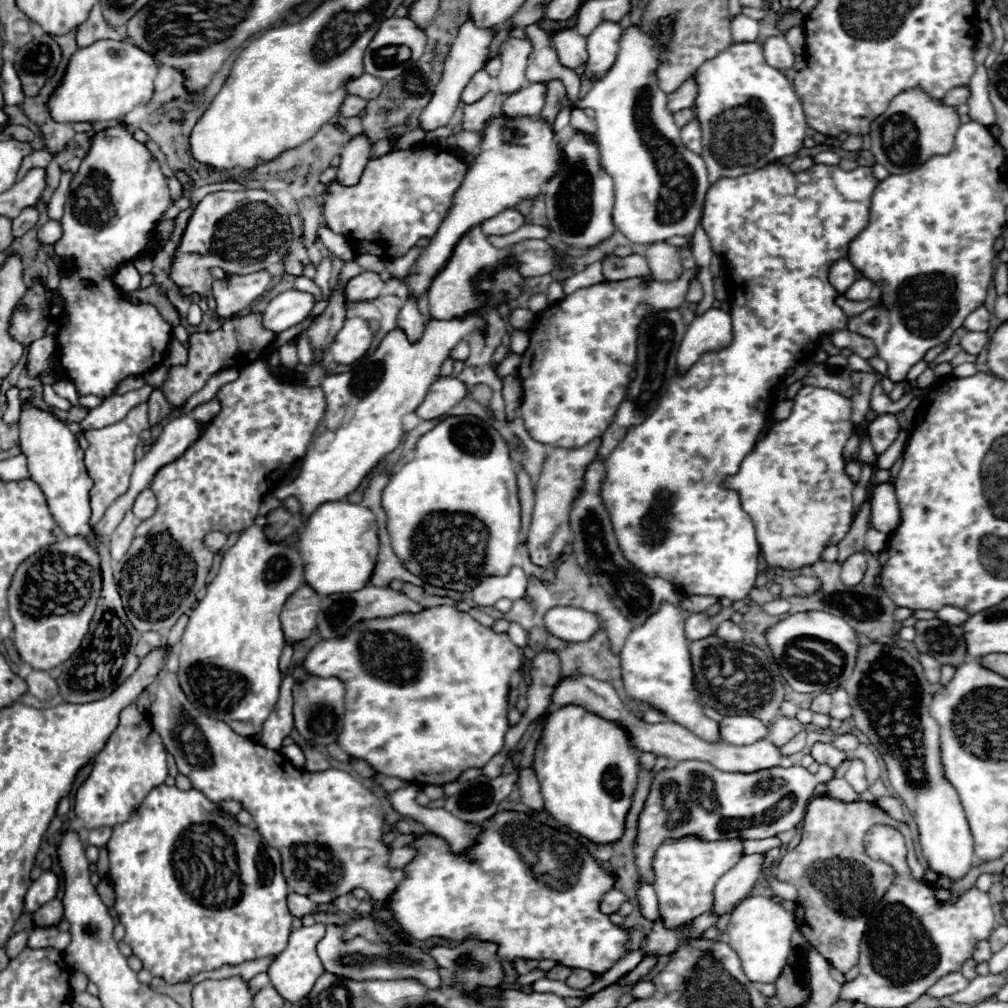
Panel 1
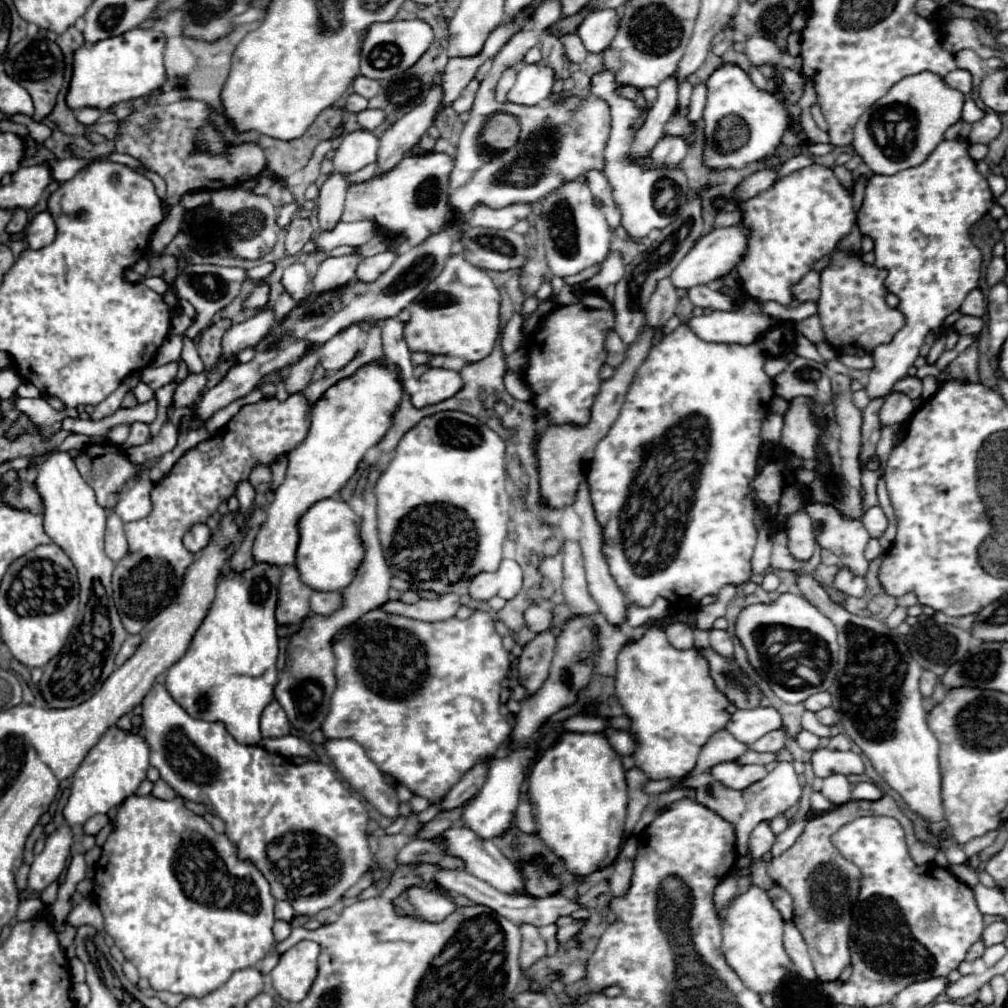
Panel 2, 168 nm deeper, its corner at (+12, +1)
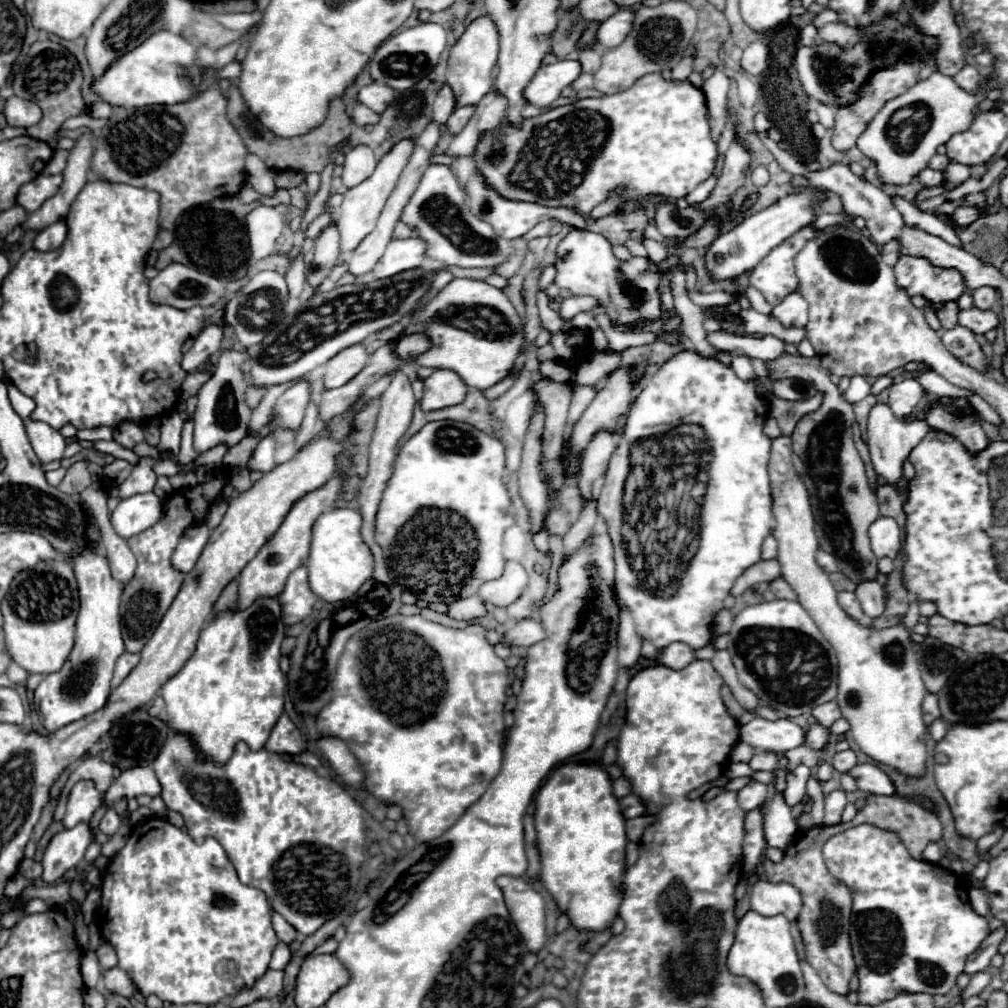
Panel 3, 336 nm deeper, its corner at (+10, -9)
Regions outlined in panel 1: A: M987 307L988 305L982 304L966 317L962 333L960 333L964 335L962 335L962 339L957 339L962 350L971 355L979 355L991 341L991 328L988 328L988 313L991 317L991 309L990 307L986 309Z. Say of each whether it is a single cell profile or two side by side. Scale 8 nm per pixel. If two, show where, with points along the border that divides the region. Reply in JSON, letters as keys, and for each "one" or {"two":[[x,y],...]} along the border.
{"A":{"two":[[962,331],[965,329],[989,331]]}}

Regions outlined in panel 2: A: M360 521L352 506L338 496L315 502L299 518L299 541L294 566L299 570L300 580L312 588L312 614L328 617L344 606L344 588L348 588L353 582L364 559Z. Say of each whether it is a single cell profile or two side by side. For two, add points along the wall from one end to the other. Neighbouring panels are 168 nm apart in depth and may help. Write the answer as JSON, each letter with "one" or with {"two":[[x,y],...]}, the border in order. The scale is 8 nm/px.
{"A":{"two":[[313,591],[328,591],[342,591]]}}

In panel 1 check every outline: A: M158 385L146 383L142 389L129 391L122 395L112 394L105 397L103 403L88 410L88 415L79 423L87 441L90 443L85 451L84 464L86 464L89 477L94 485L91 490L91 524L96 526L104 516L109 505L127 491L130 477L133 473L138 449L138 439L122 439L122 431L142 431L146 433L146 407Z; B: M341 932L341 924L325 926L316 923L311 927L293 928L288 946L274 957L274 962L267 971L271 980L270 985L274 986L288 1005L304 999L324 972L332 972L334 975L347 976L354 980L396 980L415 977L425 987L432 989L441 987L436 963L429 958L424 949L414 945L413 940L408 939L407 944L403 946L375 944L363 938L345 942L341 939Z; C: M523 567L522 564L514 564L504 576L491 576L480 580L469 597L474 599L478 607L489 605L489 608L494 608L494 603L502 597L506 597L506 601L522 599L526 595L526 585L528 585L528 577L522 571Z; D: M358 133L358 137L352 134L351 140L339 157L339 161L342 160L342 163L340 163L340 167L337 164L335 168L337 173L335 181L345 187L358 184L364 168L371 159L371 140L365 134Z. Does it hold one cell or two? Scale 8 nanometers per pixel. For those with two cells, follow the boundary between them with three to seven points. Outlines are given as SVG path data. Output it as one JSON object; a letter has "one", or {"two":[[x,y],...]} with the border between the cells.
{"A":{"two":[[146,403],[142,402],[134,406],[117,422],[83,432]]},"B":{"two":[[325,926],[325,933],[316,946],[317,955],[325,971]]},"C":"one","D":"one"}

